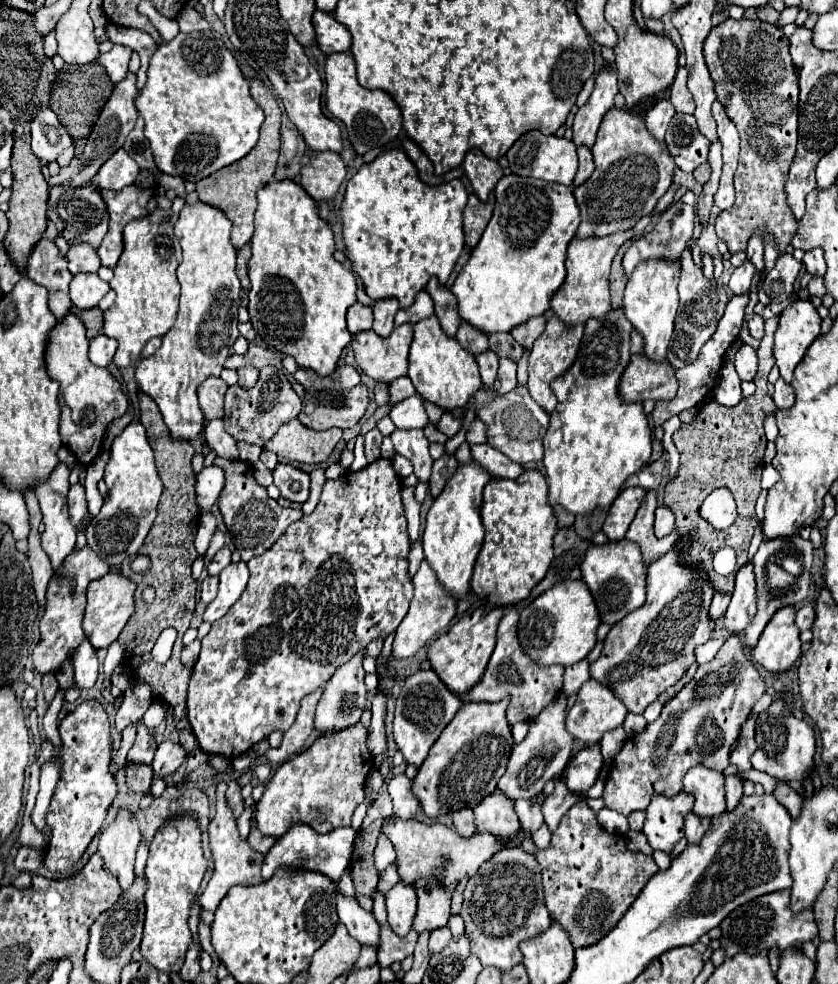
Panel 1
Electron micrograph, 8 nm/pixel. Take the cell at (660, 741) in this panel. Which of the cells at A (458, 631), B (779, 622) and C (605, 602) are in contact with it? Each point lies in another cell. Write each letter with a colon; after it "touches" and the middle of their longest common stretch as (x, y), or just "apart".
A: apart
B: touches (754, 662)
C: apart

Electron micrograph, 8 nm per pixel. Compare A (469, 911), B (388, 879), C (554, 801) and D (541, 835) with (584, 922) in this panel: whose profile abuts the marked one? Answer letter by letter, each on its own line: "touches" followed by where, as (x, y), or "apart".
A: touches (542, 887)
B: apart
C: touches (566, 812)
D: touches (548, 844)

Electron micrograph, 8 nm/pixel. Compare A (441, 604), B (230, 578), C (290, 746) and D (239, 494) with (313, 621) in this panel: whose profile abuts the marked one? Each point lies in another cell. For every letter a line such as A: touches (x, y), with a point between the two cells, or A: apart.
A: touches (408, 606)
B: touches (238, 598)
C: touches (299, 705)
D: touches (275, 541)

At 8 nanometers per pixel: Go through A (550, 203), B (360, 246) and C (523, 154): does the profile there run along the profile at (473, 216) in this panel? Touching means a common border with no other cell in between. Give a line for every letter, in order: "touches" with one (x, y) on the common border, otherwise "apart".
A: touches (486, 226)
B: touches (462, 221)
C: apart

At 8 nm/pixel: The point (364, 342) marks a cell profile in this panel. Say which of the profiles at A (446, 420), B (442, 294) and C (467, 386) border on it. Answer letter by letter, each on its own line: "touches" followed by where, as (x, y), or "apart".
A: apart
B: apart
C: touches (409, 349)

